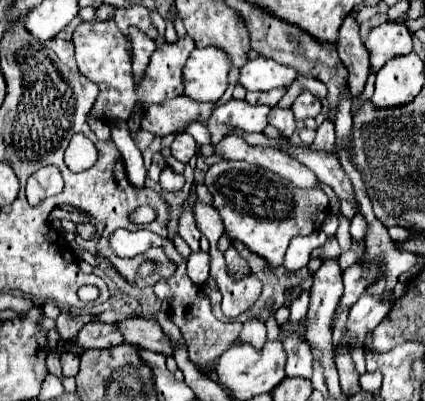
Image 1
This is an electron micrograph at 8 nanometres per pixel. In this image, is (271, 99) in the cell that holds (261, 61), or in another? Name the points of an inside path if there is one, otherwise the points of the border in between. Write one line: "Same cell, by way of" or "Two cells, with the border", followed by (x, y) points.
Two cells, with the border (247, 92), (267, 92), (268, 90), (273, 89), (286, 89)

